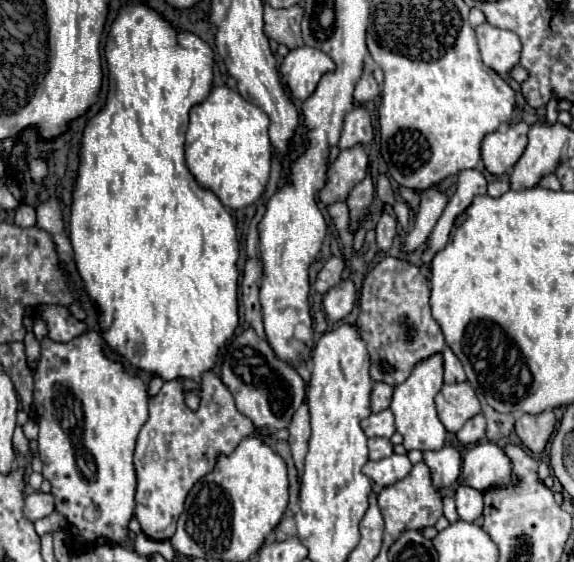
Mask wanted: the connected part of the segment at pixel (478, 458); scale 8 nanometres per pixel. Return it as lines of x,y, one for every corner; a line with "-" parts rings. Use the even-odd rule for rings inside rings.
477,444
465,454
461,468
463,484
485,492
491,490
491,486
501,486
507,478
511,478
511,462
507,462
503,448
497,444

